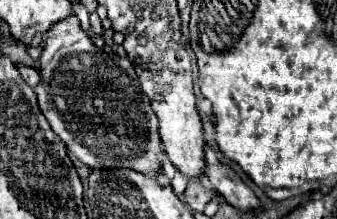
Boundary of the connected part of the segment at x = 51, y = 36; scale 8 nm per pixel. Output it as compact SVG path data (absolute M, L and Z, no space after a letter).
M68 16L52 30L46 32L46 48L40 56L40 74L42 82L34 90L38 96L40 110L46 114L52 130L60 136L62 142L68 144L68 152L74 154L88 168L132 168L146 176L158 176L162 170L162 140L158 134L158 118L150 106L148 96L134 88L136 74L126 74L120 58L102 54L100 48L90 40L90 36L82 30L80 20L76 16Z

